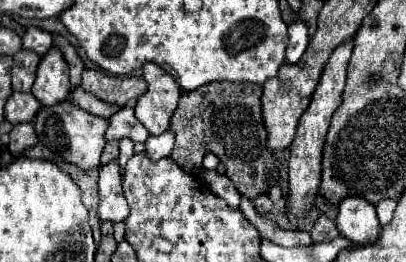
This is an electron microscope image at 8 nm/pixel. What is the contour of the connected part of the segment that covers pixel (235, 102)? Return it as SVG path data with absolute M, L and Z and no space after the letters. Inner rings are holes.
M211 82L183 92L171 118L171 130L175 132L175 148L171 158L187 172L199 174L205 152L213 152L225 164L227 176L243 196L257 198L267 192L269 186L265 182L265 172L273 166L273 154L265 146L267 134L263 128L259 98L261 86L257 84Z

